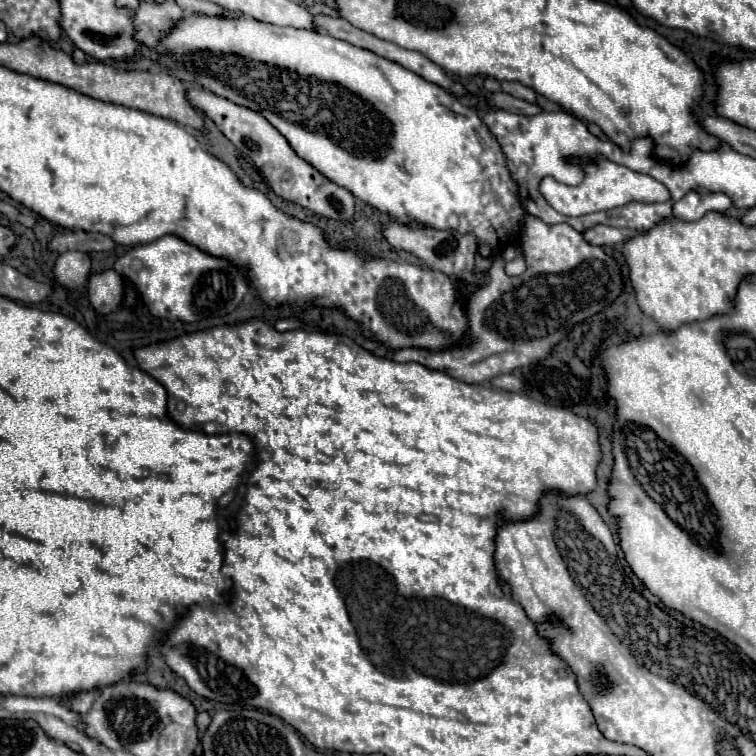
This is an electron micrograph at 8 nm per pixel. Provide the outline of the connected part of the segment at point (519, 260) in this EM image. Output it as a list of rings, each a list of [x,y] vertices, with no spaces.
[[[523,254],[505,264],[505,272],[509,276],[518,276],[526,270],[526,263]]]

